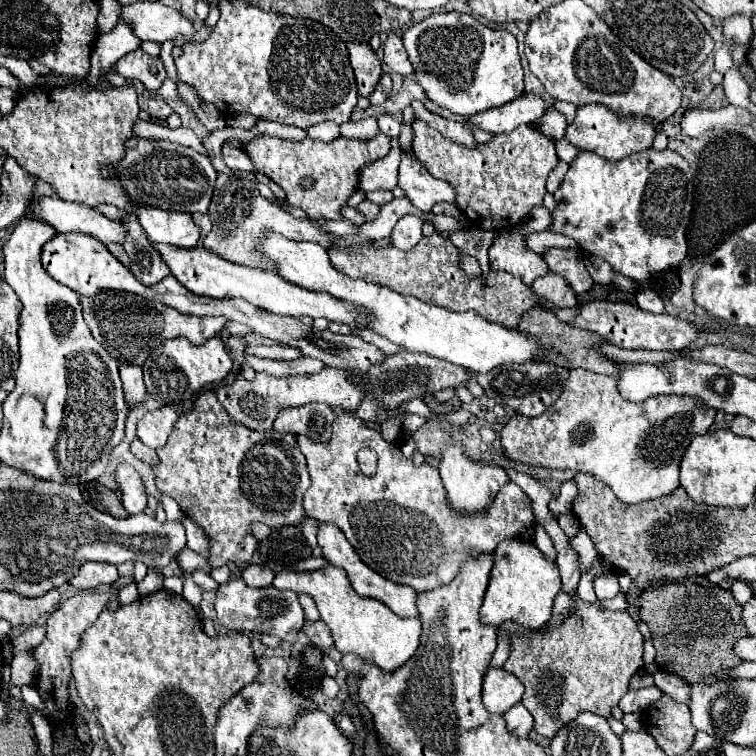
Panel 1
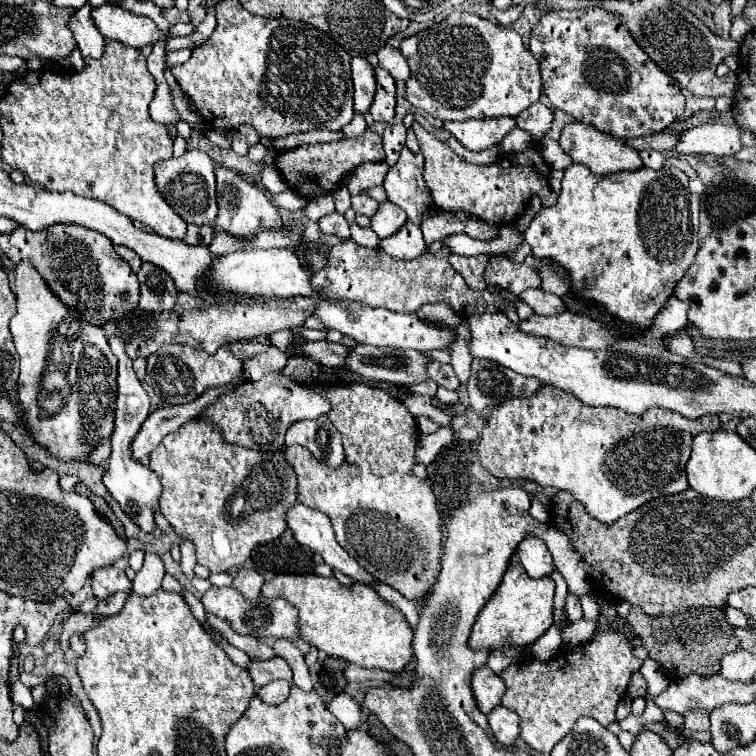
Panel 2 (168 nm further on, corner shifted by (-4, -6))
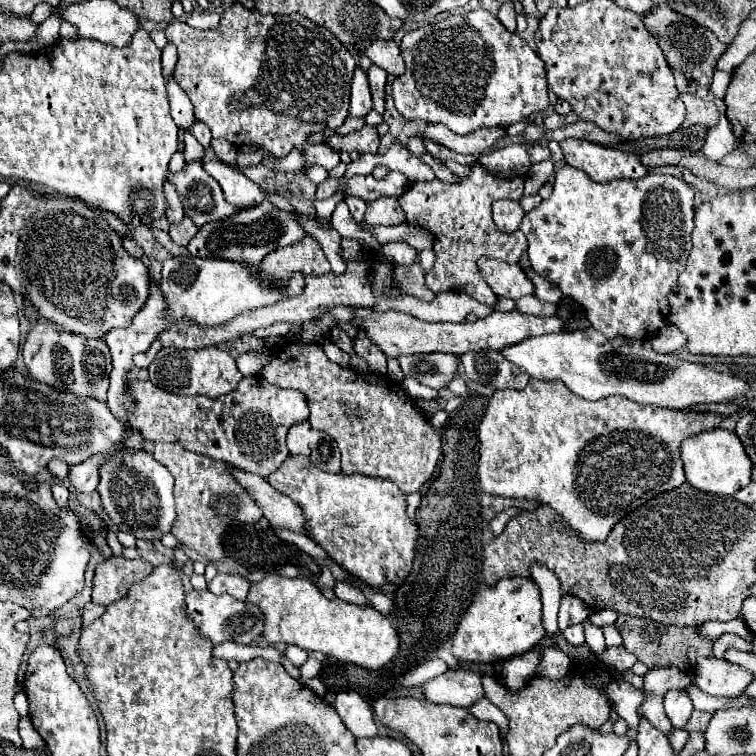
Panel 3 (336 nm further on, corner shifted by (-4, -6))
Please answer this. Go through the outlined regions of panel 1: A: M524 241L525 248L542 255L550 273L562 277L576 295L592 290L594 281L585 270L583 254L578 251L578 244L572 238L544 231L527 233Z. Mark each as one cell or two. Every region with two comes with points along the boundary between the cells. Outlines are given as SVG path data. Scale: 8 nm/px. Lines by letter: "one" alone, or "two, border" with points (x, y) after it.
A: two, border (576, 248), (550, 247), (542, 255)

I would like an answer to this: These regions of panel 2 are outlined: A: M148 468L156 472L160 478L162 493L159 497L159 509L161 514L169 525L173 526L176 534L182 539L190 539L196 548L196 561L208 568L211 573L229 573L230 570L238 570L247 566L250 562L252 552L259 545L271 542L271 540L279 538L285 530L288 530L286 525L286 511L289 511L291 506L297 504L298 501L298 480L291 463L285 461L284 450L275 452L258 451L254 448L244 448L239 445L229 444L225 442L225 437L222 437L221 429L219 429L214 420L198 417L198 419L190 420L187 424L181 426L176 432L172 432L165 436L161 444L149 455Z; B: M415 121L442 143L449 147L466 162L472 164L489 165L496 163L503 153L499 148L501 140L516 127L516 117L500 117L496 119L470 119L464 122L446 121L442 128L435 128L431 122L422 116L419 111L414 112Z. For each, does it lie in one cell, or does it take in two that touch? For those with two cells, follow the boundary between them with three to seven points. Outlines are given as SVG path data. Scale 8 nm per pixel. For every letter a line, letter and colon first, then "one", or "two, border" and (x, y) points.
A: one
B: two, border (442, 128), (473, 151), (478, 151), (495, 144), (498, 145)

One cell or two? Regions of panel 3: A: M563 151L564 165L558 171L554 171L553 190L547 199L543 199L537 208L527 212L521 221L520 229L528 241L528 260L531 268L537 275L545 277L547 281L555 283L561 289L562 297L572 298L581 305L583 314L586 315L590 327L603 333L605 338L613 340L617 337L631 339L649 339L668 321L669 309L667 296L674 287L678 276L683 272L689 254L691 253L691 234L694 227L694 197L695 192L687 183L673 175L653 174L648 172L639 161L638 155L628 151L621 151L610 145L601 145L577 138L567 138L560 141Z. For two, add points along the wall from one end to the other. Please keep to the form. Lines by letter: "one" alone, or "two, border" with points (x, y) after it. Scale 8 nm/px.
A: two, border (565, 163), (584, 171), (599, 182), (617, 178), (636, 179), (648, 173)

